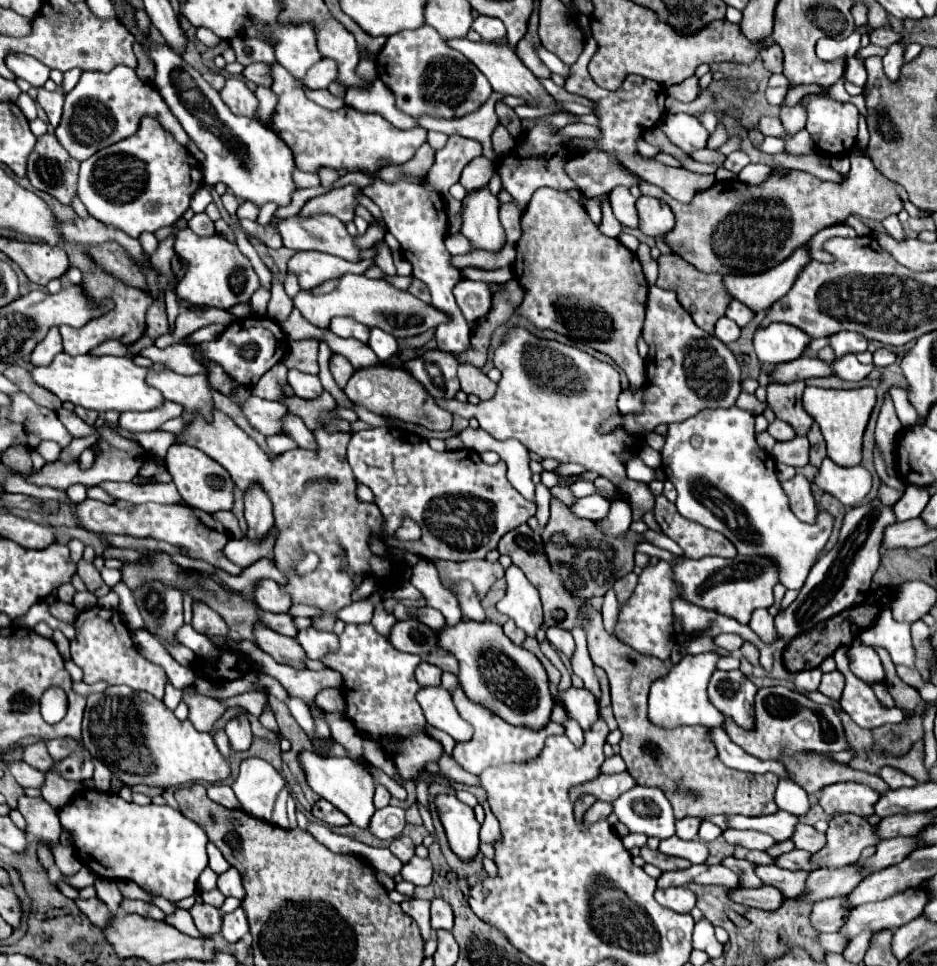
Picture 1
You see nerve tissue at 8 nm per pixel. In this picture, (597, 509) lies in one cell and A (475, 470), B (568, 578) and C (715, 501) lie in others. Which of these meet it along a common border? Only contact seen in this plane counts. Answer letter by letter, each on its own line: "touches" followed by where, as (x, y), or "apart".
A: apart
B: touches (578, 516)
C: apart

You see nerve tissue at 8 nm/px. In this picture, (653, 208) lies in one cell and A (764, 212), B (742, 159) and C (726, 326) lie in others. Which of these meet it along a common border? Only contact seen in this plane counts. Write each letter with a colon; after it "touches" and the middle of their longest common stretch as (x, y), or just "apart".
A: touches (667, 204)
B: apart
C: apart

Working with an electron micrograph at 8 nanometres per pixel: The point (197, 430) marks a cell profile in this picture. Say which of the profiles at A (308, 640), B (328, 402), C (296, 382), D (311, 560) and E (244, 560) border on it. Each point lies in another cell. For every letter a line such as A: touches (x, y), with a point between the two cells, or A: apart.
A: touches (320, 631)
B: touches (332, 431)
C: apart
D: touches (301, 559)
E: touches (272, 547)

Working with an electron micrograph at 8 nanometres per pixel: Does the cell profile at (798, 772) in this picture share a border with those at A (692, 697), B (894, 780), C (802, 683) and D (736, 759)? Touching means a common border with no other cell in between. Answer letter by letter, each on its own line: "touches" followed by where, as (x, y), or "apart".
A: apart
B: touches (884, 781)
C: apart
D: touches (785, 768)

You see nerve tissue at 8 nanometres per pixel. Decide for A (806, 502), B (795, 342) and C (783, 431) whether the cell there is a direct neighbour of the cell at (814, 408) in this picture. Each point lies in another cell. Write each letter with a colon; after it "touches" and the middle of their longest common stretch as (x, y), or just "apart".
A: apart
B: apart
C: apart

